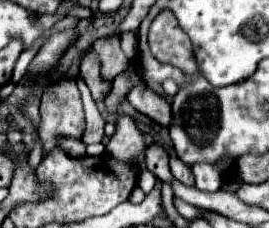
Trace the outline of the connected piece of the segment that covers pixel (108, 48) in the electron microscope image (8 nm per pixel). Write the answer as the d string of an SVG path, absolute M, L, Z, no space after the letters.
M105 37L105 39L97 39L91 47L91 51L99 57L101 61L101 77L105 79L105 83L113 85L113 79L123 73L129 65L129 59L125 57L125 53L119 47L119 37Z

